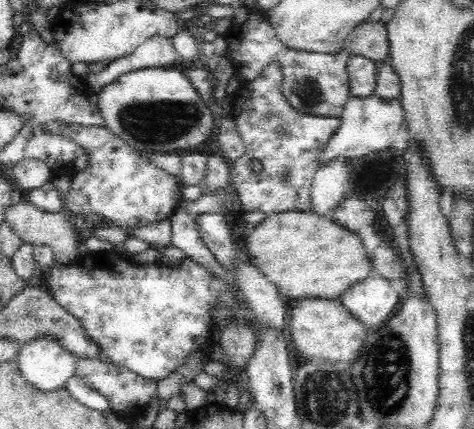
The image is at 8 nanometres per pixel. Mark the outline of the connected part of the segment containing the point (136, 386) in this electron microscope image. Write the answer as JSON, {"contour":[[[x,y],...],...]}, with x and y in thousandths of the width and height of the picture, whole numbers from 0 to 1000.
{"contour":[[[165,834],[160,876],[236,942],[236,960],[270,960],[283,946],[308,951],[333,923],[333,895],[236,848],[232,839]]]}

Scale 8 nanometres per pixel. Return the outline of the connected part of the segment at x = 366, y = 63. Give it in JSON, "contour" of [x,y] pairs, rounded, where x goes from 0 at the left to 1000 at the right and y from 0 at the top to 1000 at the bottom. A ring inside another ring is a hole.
{"contour":[[[734,126],[734,177],[743,224],[781,224],[797,196],[797,145],[764,126]]]}

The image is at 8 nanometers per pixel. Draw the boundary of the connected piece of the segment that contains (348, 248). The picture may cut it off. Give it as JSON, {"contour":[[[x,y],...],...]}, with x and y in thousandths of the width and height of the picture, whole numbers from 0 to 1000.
{"contour":[[[612,490],[565,503],[540,536],[523,541],[515,578],[532,611],[608,695],[717,699],[743,667],[785,643],[785,592],[768,578],[755,541],[738,541],[671,494]]]}

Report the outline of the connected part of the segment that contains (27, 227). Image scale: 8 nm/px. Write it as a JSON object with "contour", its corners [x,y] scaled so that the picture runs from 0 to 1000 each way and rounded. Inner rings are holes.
{"contour":[[[46,471],[46,476],[25,480],[13,494],[13,517],[42,550],[46,564],[59,564],[59,569],[72,569],[72,573],[76,569],[105,573],[114,583],[118,615],[148,620],[148,615],[156,615],[160,606],[173,601],[165,541],[156,531],[156,499],[148,499],[148,494],[97,494],[97,490],[84,490],[68,476],[59,476],[59,471]]]}

